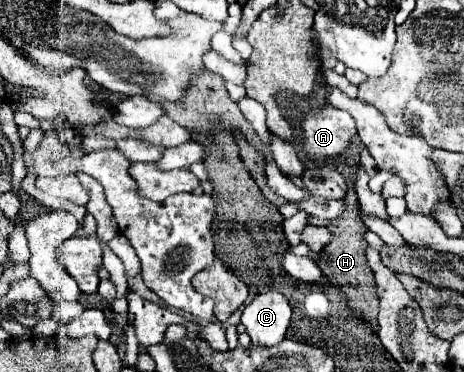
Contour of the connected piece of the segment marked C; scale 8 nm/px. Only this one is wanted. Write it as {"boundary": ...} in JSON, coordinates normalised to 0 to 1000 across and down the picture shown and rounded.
{"boundary":[[[603,785],[552,790],[552,801],[526,828],[522,871],[556,930],[595,930],[612,914],[625,876],[629,828]]]}

